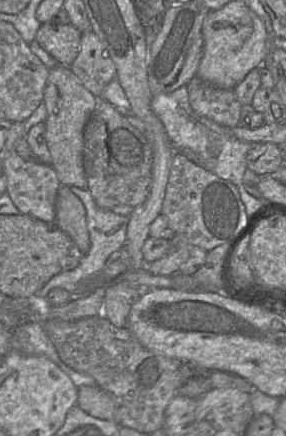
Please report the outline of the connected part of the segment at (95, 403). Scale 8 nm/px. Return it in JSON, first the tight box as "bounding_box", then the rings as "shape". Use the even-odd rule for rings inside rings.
{"bounding_box":[76,385,114,420],"shape":[[[82,385],[77,388],[77,393],[76,405],[87,414],[103,420],[114,419],[114,402],[97,385]]]}

